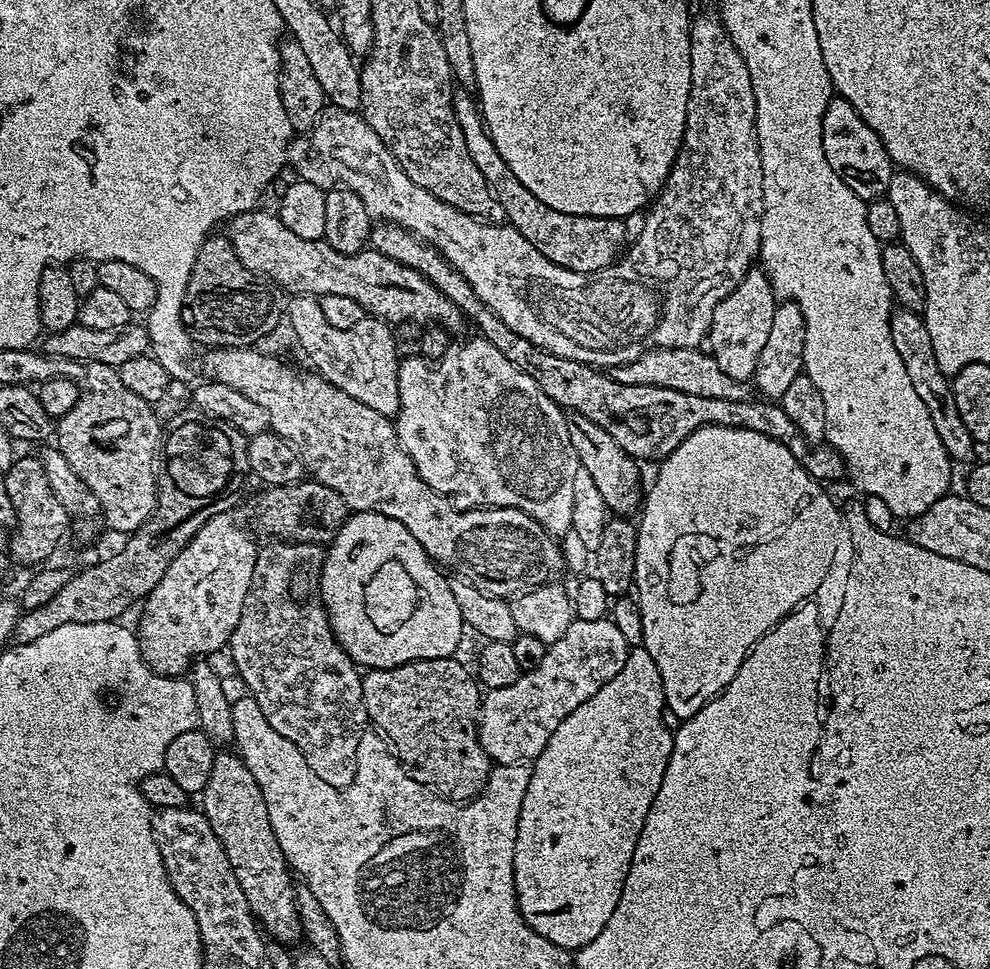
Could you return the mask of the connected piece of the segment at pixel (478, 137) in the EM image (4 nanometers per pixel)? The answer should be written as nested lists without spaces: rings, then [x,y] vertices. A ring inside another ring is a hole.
[[[457,91],[452,98],[452,109],[462,130],[462,138],[466,138],[466,150],[470,150],[474,166],[482,170],[482,178],[486,178],[488,188],[496,197],[499,211],[508,215],[507,223],[517,228],[526,239],[531,240],[547,260],[569,268],[572,272],[595,274],[613,263],[621,251],[620,243],[625,243],[626,240],[623,219],[597,216],[594,223],[586,223],[585,217],[567,216],[546,206],[546,202],[534,198],[534,194],[530,194],[530,190],[526,190],[526,186],[522,186],[522,182],[514,178],[514,170],[510,170],[510,166],[502,162],[502,154],[498,154],[494,142],[488,137],[488,129],[484,126],[484,117],[480,114],[477,101],[468,96],[471,95],[467,91]]]

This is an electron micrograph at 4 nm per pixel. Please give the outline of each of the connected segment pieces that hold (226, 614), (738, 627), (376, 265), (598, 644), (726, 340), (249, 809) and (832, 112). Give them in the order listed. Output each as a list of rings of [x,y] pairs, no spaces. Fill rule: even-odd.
[[[219,512],[197,527],[174,562],[170,562],[166,574],[162,574],[162,582],[158,582],[147,600],[143,601],[144,613],[140,616],[138,639],[140,656],[151,672],[160,676],[183,677],[198,658],[208,658],[211,652],[218,651],[223,644],[225,647],[231,641],[234,626],[238,626],[238,618],[242,614],[242,602],[250,590],[250,578],[254,578],[258,544],[236,526],[228,514]]]
[[[722,426],[700,428],[694,434],[690,434],[690,438],[686,438],[686,442],[682,442],[682,446],[678,446],[678,450],[674,450],[669,456],[665,456],[659,468],[660,473],[657,474],[656,481],[652,484],[652,489],[650,489],[649,492],[647,489],[646,495],[642,500],[642,511],[639,513],[639,516],[641,516],[640,520],[638,519],[638,527],[636,530],[636,579],[634,581],[634,599],[636,603],[639,604],[640,613],[642,614],[642,638],[644,639],[642,646],[648,651],[650,658],[654,658],[654,666],[658,666],[658,674],[662,674],[662,690],[664,691],[664,702],[667,711],[671,713],[671,715],[673,712],[678,718],[677,721],[683,722],[691,718],[694,714],[698,714],[698,710],[702,710],[702,706],[706,706],[715,696],[719,696],[720,693],[724,691],[724,688],[734,678],[734,674],[738,674],[742,662],[748,656],[748,651],[750,651],[779,620],[789,616],[799,604],[811,601],[813,597],[815,597],[818,586],[822,586],[822,582],[834,562],[836,541],[842,532],[842,512],[841,509],[836,509],[835,502],[824,493],[825,485],[821,483],[821,481],[814,479],[814,477],[800,465],[798,458],[794,458],[794,454],[790,454],[790,450],[786,450],[786,446],[782,446],[782,442],[778,442],[774,438],[766,438],[766,434],[758,434],[754,430],[723,428]]]
[[[253,210],[233,216],[226,224],[226,235],[238,258],[251,272],[263,276],[277,289],[285,288],[288,294],[315,296],[343,294],[354,298],[369,317],[383,320],[389,325],[419,322],[452,330],[462,313],[446,294],[439,292],[418,270],[394,262],[380,252],[365,250],[352,256],[331,248],[324,240],[298,238],[294,230],[286,230],[279,215]]]
[[[573,619],[562,638],[558,638],[548,649],[546,658],[542,658],[538,670],[523,673],[510,686],[502,686],[485,691],[478,713],[478,739],[488,755],[489,761],[496,764],[518,764],[535,760],[537,754],[550,742],[550,734],[558,730],[558,726],[582,702],[594,698],[618,670],[626,662],[630,649],[626,638],[622,638],[622,630],[612,624],[611,619],[578,620]]]
[[[753,266],[747,274],[734,286],[734,290],[712,312],[712,327],[708,329],[707,339],[712,340],[710,355],[716,359],[718,366],[722,366],[722,374],[741,382],[748,382],[756,375],[758,366],[758,354],[762,354],[762,346],[766,346],[766,337],[770,334],[770,322],[774,322],[774,310],[778,303],[776,291],[768,276],[759,267]]]
[[[232,750],[217,751],[210,782],[206,782],[202,793],[202,811],[210,822],[210,830],[222,842],[222,850],[226,850],[230,870],[234,870],[234,878],[238,878],[238,886],[242,886],[242,894],[246,894],[246,902],[259,927],[273,941],[292,946],[302,936],[294,876],[282,854],[282,846],[278,846],[278,838],[274,838],[274,826],[270,826],[270,814],[266,814],[266,798],[262,798],[254,774],[250,774],[235,751],[228,751]]]
[[[833,98],[826,106],[826,114],[822,118],[822,150],[826,154],[826,162],[830,162],[830,170],[834,170],[834,174],[838,174],[838,178],[842,178],[842,182],[846,182],[846,186],[858,194],[860,200],[871,202],[889,195],[893,162],[878,134],[866,126],[858,110],[854,110],[848,100]]]

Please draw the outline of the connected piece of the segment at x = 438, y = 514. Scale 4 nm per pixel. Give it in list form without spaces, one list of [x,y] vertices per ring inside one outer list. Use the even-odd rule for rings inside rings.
[[[256,346],[246,348],[213,348],[205,351],[204,356],[204,372],[209,381],[222,386],[230,386],[230,390],[238,390],[238,394],[246,394],[246,398],[250,398],[250,402],[258,402],[258,406],[262,406],[262,410],[266,410],[268,422],[271,431],[277,432],[284,440],[295,448],[296,453],[300,455],[300,460],[304,463],[307,475],[311,479],[317,480],[322,486],[330,486],[330,490],[334,490],[338,494],[342,494],[342,498],[346,502],[346,506],[352,512],[381,512],[390,518],[394,518],[398,522],[402,522],[402,526],[406,526],[406,530],[410,530],[410,534],[414,534],[414,538],[418,538],[418,542],[422,546],[422,550],[426,550],[428,559],[435,562],[441,569],[447,570],[453,577],[462,579],[468,584],[473,584],[480,592],[485,592],[488,596],[498,596],[501,598],[517,598],[525,592],[534,591],[544,585],[551,585],[556,575],[564,568],[564,556],[560,553],[560,548],[555,544],[557,542],[547,529],[541,526],[533,516],[529,516],[520,508],[491,508],[477,507],[471,511],[460,511],[455,507],[453,501],[445,495],[440,495],[426,483],[418,474],[418,470],[414,466],[414,462],[406,454],[406,450],[400,445],[400,440],[396,436],[396,425],[389,417],[378,414],[378,410],[370,410],[370,406],[366,406],[362,402],[358,402],[358,398],[350,398],[350,394],[346,394],[342,390],[338,390],[338,386],[334,386],[323,376],[315,371],[299,372],[296,368],[291,368],[288,364],[283,364],[276,356],[267,356],[261,349]]]

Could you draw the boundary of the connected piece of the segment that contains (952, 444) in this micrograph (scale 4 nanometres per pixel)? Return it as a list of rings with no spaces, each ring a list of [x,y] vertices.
[[[893,311],[892,337],[894,350],[902,357],[902,366],[906,366],[906,374],[910,374],[910,386],[918,393],[918,398],[926,402],[926,410],[930,410],[930,418],[934,418],[934,430],[938,430],[938,438],[942,438],[942,446],[946,446],[948,455],[953,461],[960,462],[971,454],[974,443],[970,432],[963,425],[955,405],[954,394],[949,377],[938,366],[938,358],[934,354],[934,346],[930,343],[930,330],[926,330],[924,317],[918,312]]]

